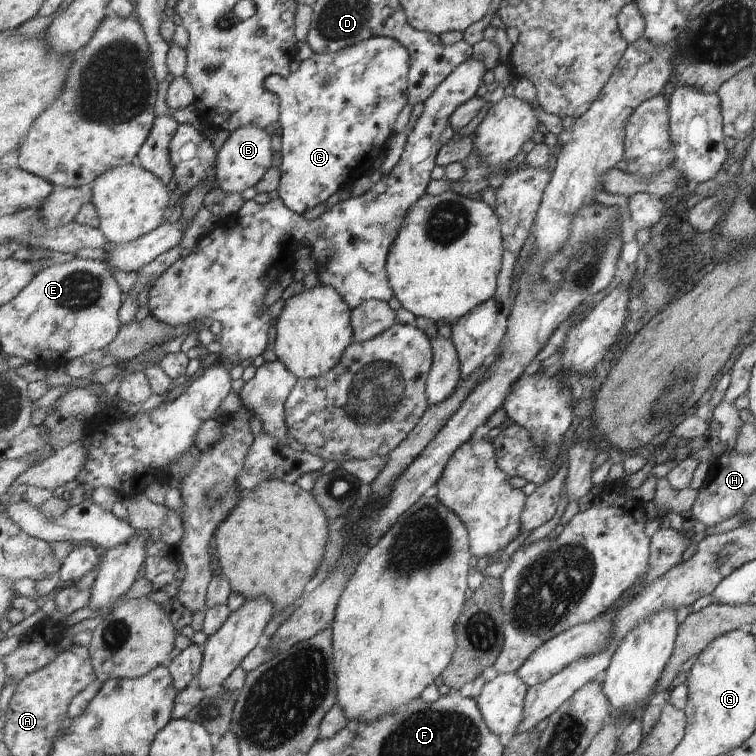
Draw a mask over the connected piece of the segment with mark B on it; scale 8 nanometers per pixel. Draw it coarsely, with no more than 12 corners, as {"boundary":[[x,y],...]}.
{"boundary":[[242,126],[216,158],[217,187],[239,194],[273,166],[271,135]]}

